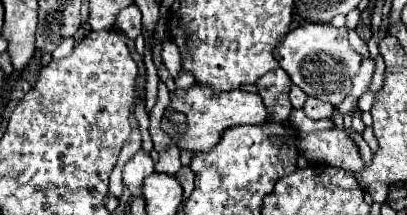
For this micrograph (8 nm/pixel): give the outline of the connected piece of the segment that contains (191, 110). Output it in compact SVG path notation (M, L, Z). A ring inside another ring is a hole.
M193 85L187 91L177 89L175 97L171 99L171 107L187 115L187 131L175 137L175 141L181 149L189 149L189 151L209 151L223 137L225 129L237 125L263 125L269 117L263 99L255 93L237 89L237 91L215 95L209 87L201 87L201 85Z

